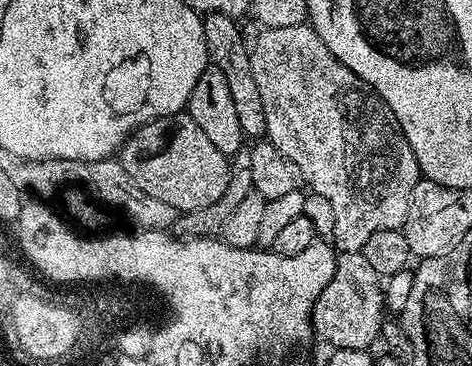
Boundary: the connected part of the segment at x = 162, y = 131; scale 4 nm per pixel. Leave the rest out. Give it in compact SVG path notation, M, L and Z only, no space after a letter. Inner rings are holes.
M187 113L180 115L164 115L161 119L153 119L149 123L143 123L119 148L119 162L127 173L127 177L147 197L155 197L158 201L164 201L171 205L178 213L182 211L194 211L219 201L223 193L227 193L229 184L229 172L231 170L230 156L225 155L215 144L207 138L207 133L195 125L195 121Z

